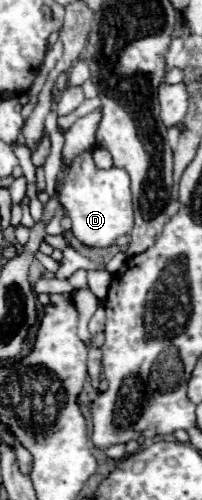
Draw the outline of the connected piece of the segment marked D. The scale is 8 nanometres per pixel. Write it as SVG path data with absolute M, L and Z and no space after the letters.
M92 150L82 152L68 168L62 166L58 174L58 182L62 184L60 188L60 202L66 208L66 212L72 218L72 234L86 246L96 246L96 248L108 248L116 242L116 238L130 234L134 226L134 212L132 212L132 196L130 196L130 178L128 172L122 168L110 168L110 170L98 170L92 160Z

